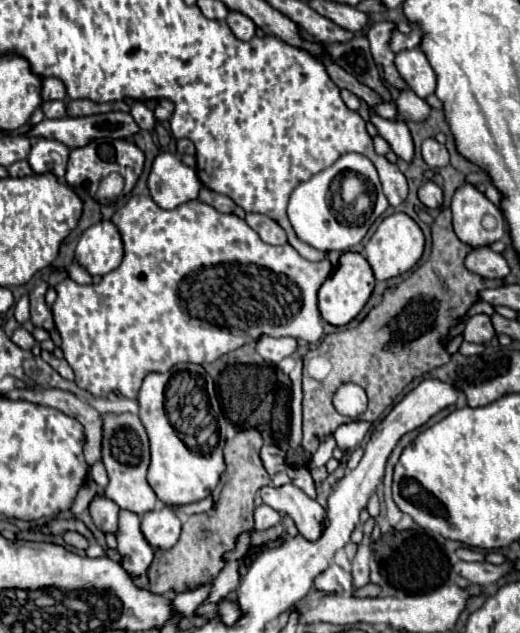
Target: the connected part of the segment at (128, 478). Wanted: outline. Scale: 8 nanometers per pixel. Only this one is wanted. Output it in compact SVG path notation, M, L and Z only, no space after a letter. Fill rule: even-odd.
M103 414L103 464L109 474L109 484L103 488L103 496L113 500L121 510L143 516L157 504L155 492L147 484L149 468L149 438L135 414Z

